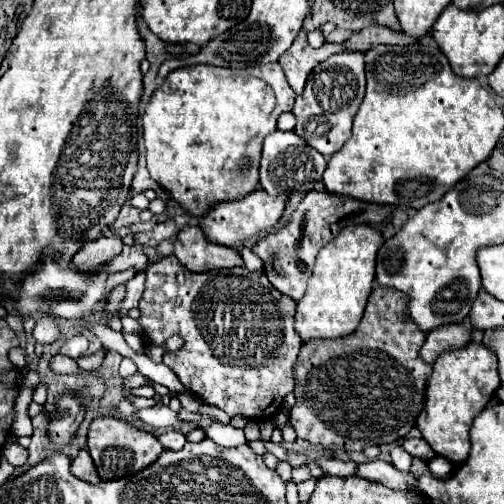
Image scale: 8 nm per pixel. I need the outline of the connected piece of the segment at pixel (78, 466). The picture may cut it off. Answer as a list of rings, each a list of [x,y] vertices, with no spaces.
[[[87,448],[79,450],[77,458],[73,458],[73,462],[71,462],[71,472],[73,472],[73,476],[77,476],[77,478],[81,478],[81,480],[85,480],[85,482],[89,482],[89,484],[97,484],[97,482],[99,482],[97,470],[95,470],[95,466],[93,466],[93,460],[91,460]]]

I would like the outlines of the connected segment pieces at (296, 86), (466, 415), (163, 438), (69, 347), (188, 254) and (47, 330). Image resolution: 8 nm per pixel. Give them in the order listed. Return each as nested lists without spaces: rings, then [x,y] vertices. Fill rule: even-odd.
[[[299,32],[293,46],[278,60],[283,68],[287,81],[297,95],[304,91],[306,81],[313,68],[331,55],[346,51],[343,44],[328,43],[319,49],[307,46],[307,34]]]
[[[469,342],[463,350],[451,350],[441,354],[433,364],[433,374],[427,380],[425,408],[417,418],[417,428],[421,430],[427,444],[435,454],[451,460],[453,464],[463,464],[469,456],[469,430],[473,418],[489,404],[495,390],[499,388],[497,358],[483,344]]]
[[[169,430],[169,432],[165,432],[165,434],[159,436],[159,442],[161,442],[167,450],[181,450],[181,448],[185,446],[187,438],[185,434],[179,432],[179,430]]]
[[[77,334],[77,336],[71,336],[71,338],[67,338],[67,340],[63,342],[63,346],[59,348],[59,352],[61,352],[63,356],[69,356],[69,358],[77,360],[77,358],[85,356],[85,352],[87,352],[87,346],[89,346],[87,338],[85,338],[85,336],[81,336],[81,334]]]
[[[189,224],[179,230],[173,254],[191,272],[207,272],[207,270],[217,270],[217,268],[243,266],[239,252],[207,242],[201,228],[195,224],[193,226]]]
[[[41,316],[37,322],[35,322],[35,328],[33,328],[33,338],[41,344],[45,342],[53,342],[59,338],[59,326],[57,322],[51,318],[51,316]]]

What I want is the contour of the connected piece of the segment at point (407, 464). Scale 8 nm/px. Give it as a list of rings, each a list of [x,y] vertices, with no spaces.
[[[397,446],[397,448],[393,448],[391,450],[391,462],[393,462],[393,466],[397,468],[397,470],[401,470],[401,472],[409,472],[411,470],[411,454],[409,452],[405,452],[401,446]]]

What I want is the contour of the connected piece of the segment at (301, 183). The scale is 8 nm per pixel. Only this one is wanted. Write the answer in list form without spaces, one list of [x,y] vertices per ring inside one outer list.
[[[273,132],[263,142],[263,156],[261,156],[261,186],[269,196],[277,196],[281,192],[309,192],[313,190],[313,184],[321,180],[325,172],[325,158],[309,148],[305,140],[301,140],[295,132]]]

